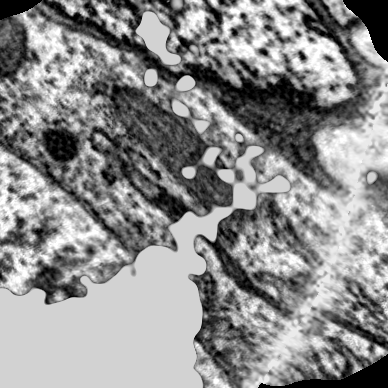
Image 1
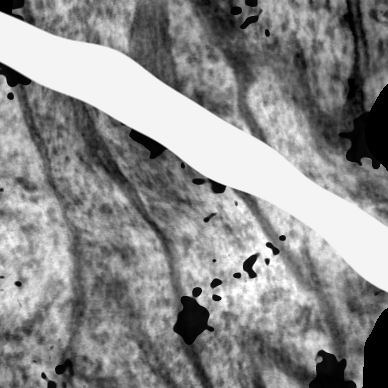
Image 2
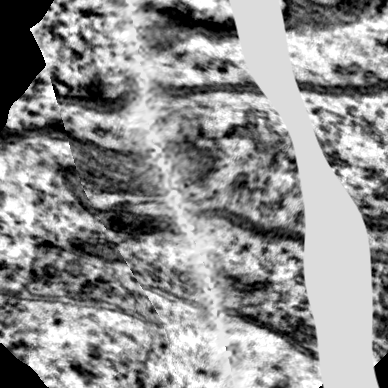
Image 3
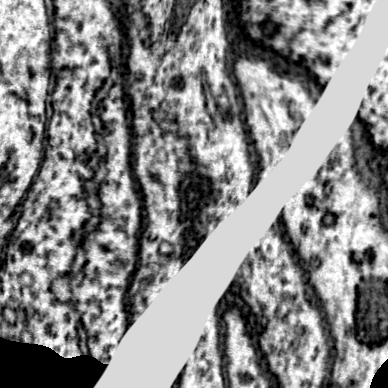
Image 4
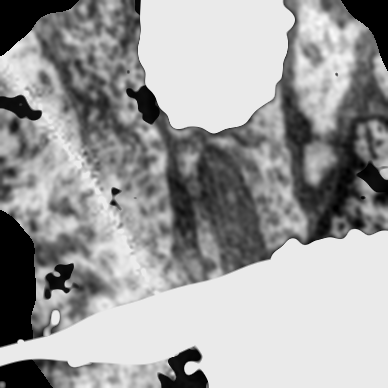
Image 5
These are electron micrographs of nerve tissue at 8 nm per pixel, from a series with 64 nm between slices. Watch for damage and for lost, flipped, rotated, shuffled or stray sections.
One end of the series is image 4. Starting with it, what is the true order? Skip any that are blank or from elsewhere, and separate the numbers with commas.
4, 2, 3, 5, 1

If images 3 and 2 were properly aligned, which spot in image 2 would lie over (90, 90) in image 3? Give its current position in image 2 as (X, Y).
(216, 23)

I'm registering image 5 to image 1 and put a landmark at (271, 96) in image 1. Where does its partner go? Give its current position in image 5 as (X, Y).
(333, 164)

